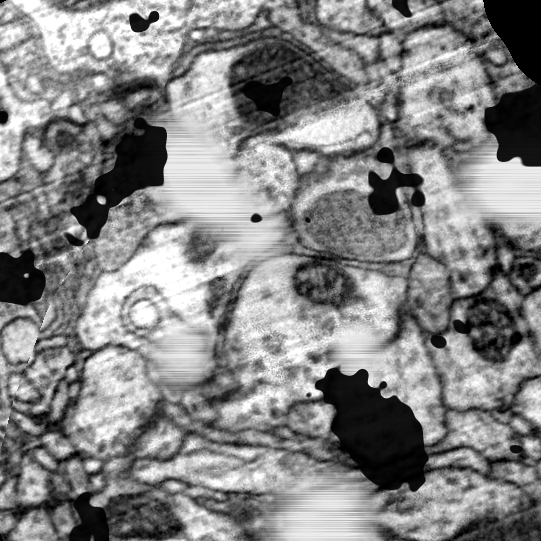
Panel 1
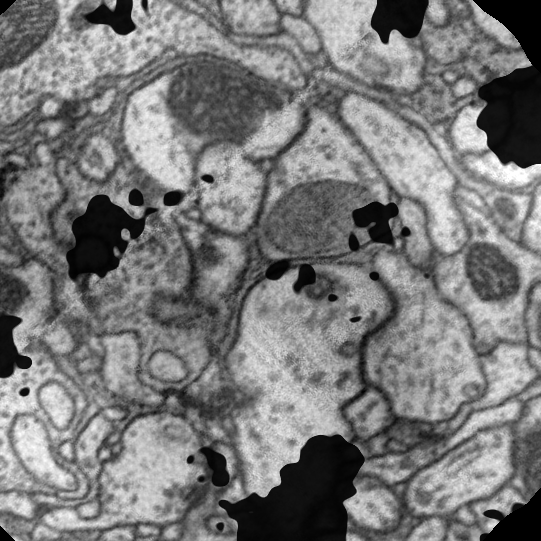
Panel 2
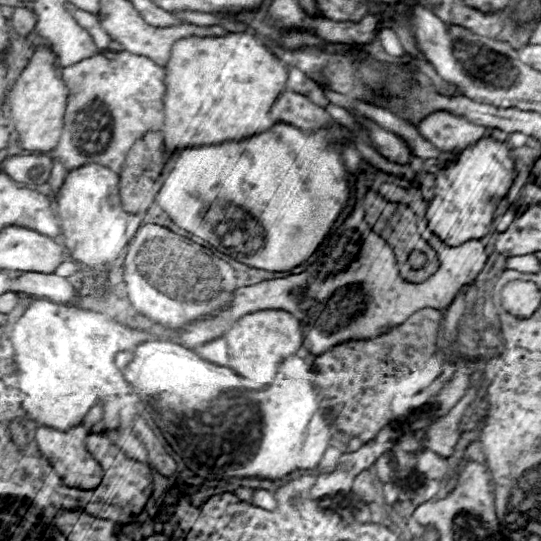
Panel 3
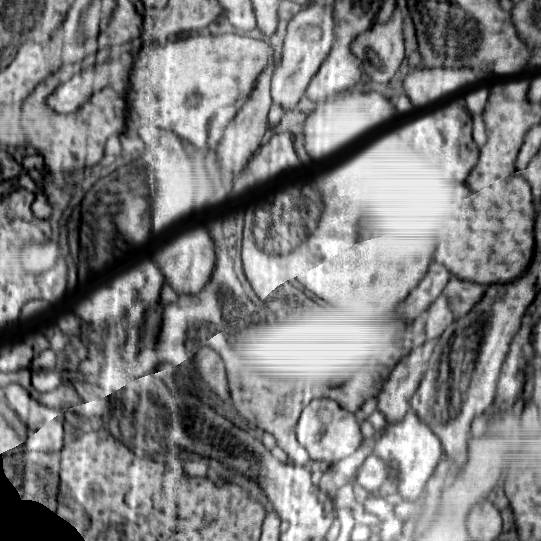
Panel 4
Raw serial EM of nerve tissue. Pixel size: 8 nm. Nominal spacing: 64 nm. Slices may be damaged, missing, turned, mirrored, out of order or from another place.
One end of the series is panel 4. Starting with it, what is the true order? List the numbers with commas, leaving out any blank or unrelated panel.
4, 3, 1, 2

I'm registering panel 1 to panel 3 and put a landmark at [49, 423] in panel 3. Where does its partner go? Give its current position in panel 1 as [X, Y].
[435, 38]

